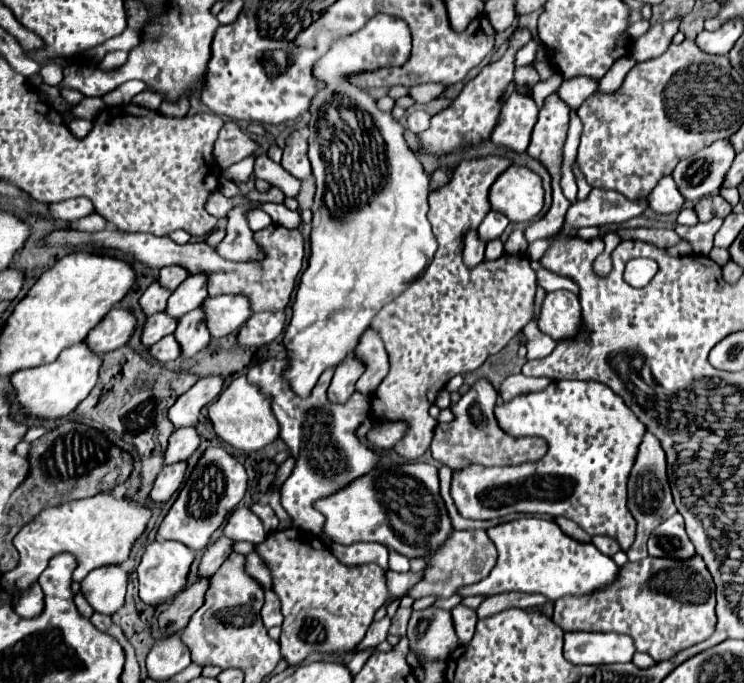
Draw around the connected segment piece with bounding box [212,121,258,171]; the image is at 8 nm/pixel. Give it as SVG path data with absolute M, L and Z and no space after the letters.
M226 121L218 133L212 155L214 155L214 161L218 163L218 167L222 171L226 171L230 165L252 155L256 147L258 145L240 131L236 121Z

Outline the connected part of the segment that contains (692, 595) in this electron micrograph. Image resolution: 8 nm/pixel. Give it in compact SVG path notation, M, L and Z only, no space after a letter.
M694 555L686 561L678 559L658 559L658 557L646 557L640 563L626 563L620 567L616 581L612 585L606 585L604 589L598 589L590 595L580 597L560 597L554 605L554 617L552 621L560 625L564 631L616 631L626 633L634 639L636 649L642 653L648 653L656 661L666 661L674 657L678 651L696 645L704 639L708 639L714 633L716 627L716 599L714 599L714 581L710 571L706 569L700 555Z

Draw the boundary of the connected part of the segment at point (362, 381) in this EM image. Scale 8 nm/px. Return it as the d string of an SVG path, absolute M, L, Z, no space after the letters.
M370 327L368 331L364 331L354 355L366 365L366 371L358 379L356 389L369 396L376 391L376 387L384 381L388 373L388 355L384 351L384 343L380 335L376 335L376 329Z

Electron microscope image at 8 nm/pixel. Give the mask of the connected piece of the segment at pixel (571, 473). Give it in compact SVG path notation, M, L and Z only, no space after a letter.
M552 381L544 391L518 395L502 405L496 405L496 419L506 433L516 437L544 437L550 449L540 461L526 465L490 469L472 465L472 469L464 469L464 473L454 473L452 499L462 517L496 519L508 513L564 513L564 517L578 523L591 537L614 537L618 539L622 551L632 545L636 523L626 507L626 481L646 427L610 387L598 381Z

